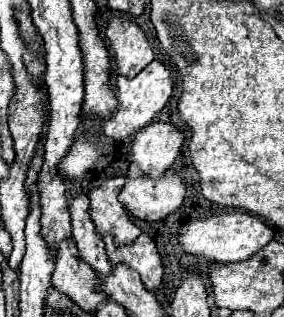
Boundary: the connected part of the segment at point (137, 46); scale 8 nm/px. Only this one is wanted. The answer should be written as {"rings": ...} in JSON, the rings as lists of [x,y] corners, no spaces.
{"rings":[[[114,17],[108,23],[104,35],[110,43],[110,53],[114,53],[112,59],[118,75],[132,79],[154,59],[146,35],[136,23],[128,19]]]}

